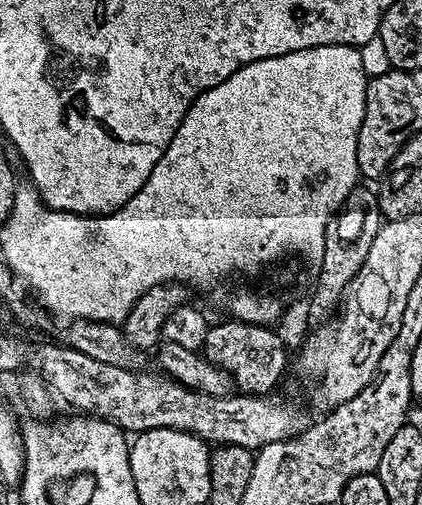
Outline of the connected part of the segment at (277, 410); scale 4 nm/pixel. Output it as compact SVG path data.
M42 342L31 352L30 362L47 387L68 405L76 406L80 412L93 412L134 436L143 434L145 430L168 428L195 434L207 444L239 446L257 452L268 444L297 438L308 425L305 412L294 402L241 392L231 393L225 398L197 394L157 373L146 374L116 368L113 364L100 364L100 360L92 360L92 356L68 344L57 346L54 342Z

